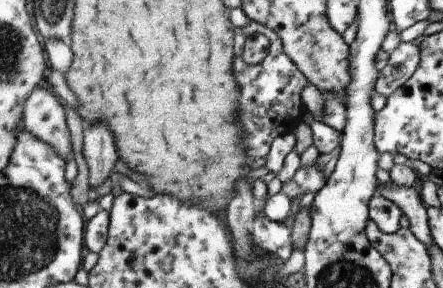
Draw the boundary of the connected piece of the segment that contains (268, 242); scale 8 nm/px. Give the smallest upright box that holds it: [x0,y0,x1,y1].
[251,214,293,261]

